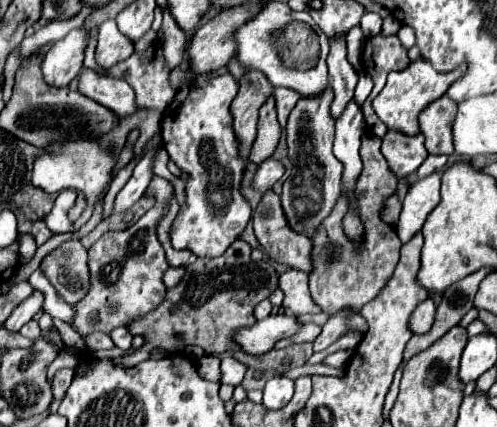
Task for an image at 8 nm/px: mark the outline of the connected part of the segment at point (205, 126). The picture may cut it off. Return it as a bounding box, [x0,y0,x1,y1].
[160,52,252,258]

